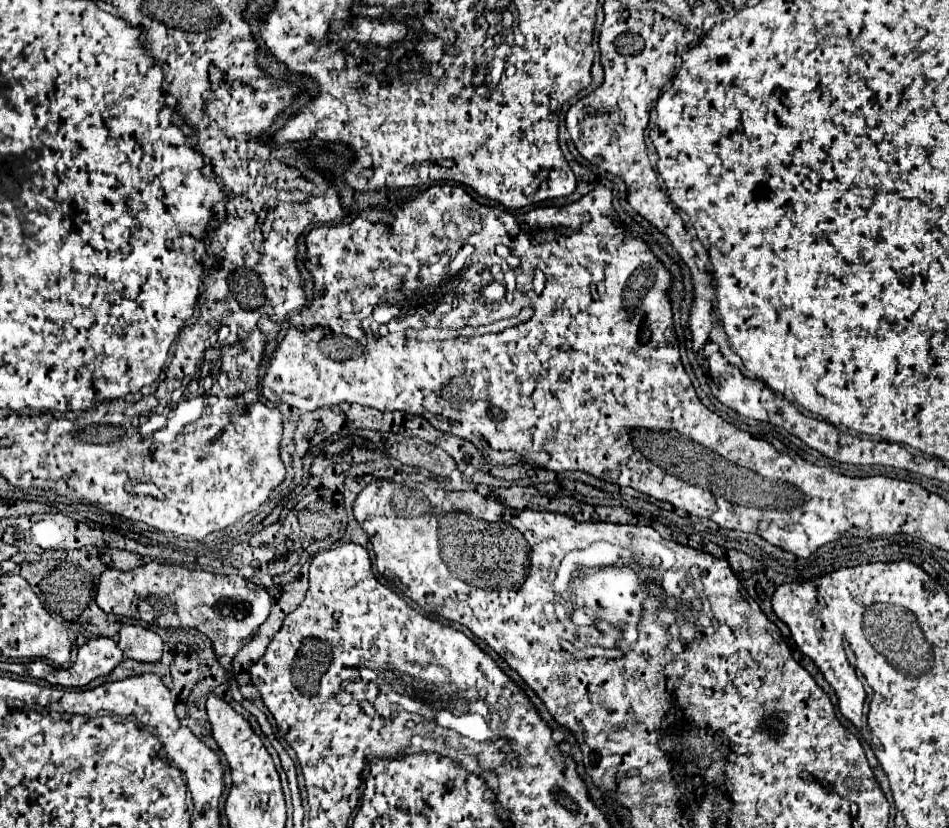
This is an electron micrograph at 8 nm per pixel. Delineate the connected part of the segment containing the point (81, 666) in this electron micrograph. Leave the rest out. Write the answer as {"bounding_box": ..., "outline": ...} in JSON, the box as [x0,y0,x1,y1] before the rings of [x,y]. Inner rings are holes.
{"bounding_box":[55,638,123,688],"outline":[[[95,638],[79,648],[75,664],[69,668],[59,668],[55,674],[55,684],[65,688],[83,688],[99,676],[111,674],[115,666],[123,660],[121,650],[113,638]]]}

